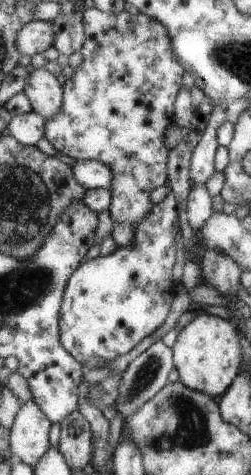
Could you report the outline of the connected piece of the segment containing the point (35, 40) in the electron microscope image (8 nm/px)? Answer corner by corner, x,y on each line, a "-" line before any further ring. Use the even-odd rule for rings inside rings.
30,21
16,36
16,46
22,55
43,53
54,42
54,26
51,21

